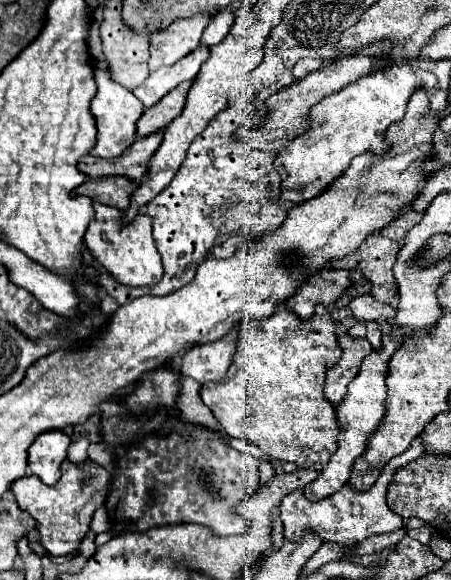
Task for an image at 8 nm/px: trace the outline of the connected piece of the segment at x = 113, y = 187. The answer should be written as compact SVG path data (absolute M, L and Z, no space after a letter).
M103 178L101 182L83 182L75 194L79 196L89 196L93 202L105 204L105 206L115 206L119 210L127 210L129 206L129 196L137 188L135 182L127 178Z

